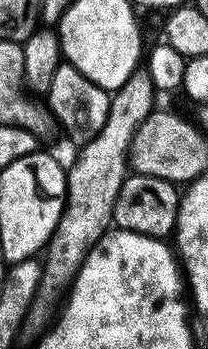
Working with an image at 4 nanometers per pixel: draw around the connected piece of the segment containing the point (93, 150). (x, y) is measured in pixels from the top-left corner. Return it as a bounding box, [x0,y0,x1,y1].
[37,68,156,298]

